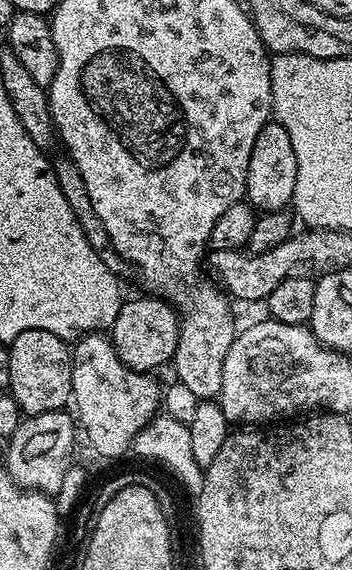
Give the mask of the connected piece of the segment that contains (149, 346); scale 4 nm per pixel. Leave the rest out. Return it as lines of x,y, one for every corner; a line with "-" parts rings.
141,294
135,300
127,299
120,314
116,314
114,324
108,330
112,350
118,356
118,363
128,366
134,372
149,373
154,364
154,356
163,356
166,362
173,361
180,338
178,311
153,294

